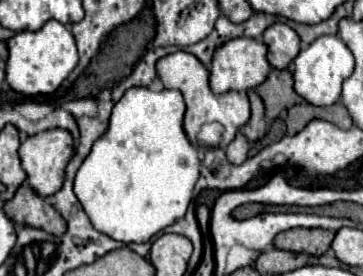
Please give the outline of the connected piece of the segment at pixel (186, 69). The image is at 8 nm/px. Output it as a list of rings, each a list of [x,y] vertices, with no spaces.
[[[174,52],[174,54],[166,54],[156,62],[156,72],[158,78],[162,80],[164,88],[174,88],[180,90],[186,102],[186,114],[184,114],[184,132],[188,136],[188,140],[192,144],[196,144],[196,134],[200,130],[202,124],[206,122],[220,122],[224,126],[224,138],[220,142],[220,148],[226,148],[234,136],[238,134],[238,130],[250,120],[250,102],[248,96],[242,92],[226,92],[226,94],[212,94],[210,84],[208,84],[208,70],[204,68],[204,64],[200,64],[200,60],[196,60],[196,56],[192,56],[190,52]]]

